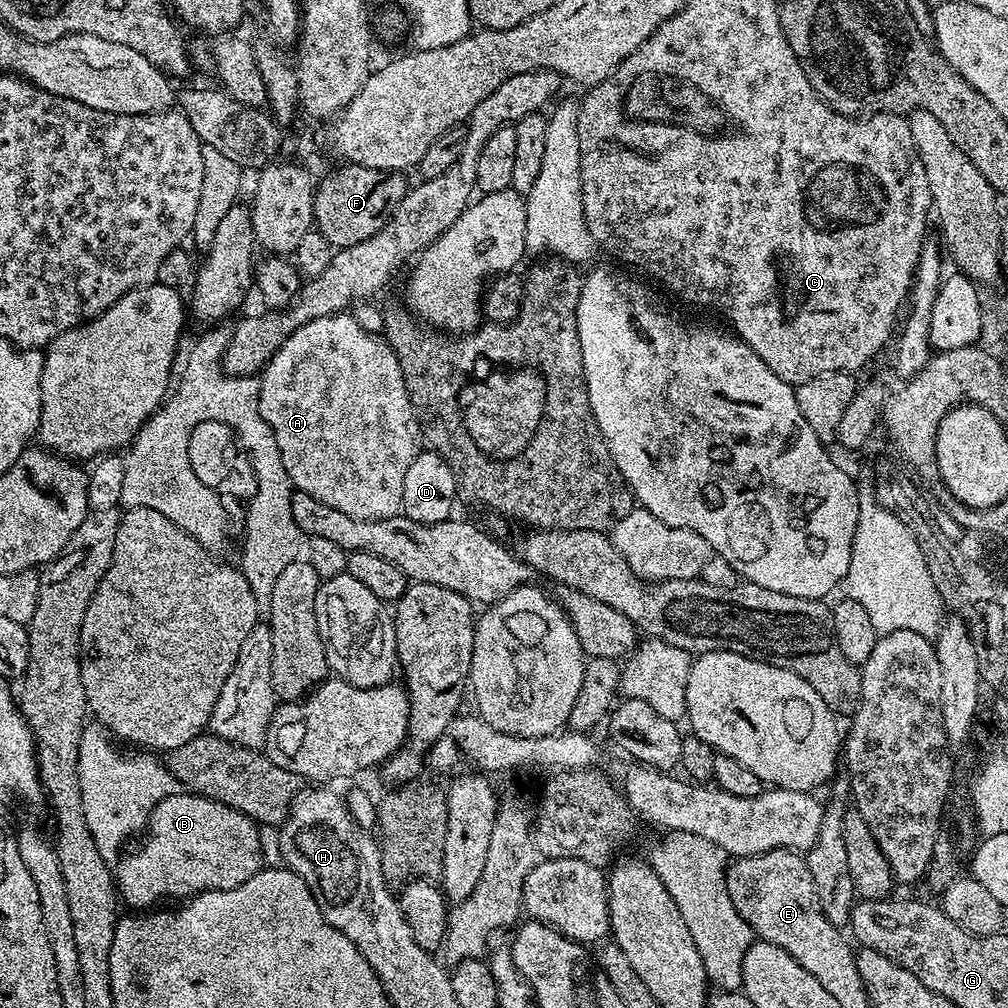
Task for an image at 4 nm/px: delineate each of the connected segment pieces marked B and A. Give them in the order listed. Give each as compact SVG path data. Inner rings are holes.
M195 794L168 796L154 806L146 831L139 837L140 845L115 861L119 899L132 907L129 909L148 910L159 905L159 900L183 902L200 892L242 886L265 863L259 831L255 820L216 800Z
M347 311L339 312L326 318L314 318L314 322L306 322L275 352L258 376L260 382L260 413L266 418L266 426L274 430L274 442L278 442L278 454L282 454L282 466L286 466L286 474L292 480L295 491L310 494L310 498L318 498L326 506L334 506L334 510L342 510L342 514L350 514L350 518L366 518L381 520L391 516L399 516L402 512L402 485L406 478L406 470L410 470L410 462L422 451L420 424L412 409L410 398L406 394L406 382L402 378L402 370L398 366L398 358L388 345L383 335L367 332L358 326L358 322Z

